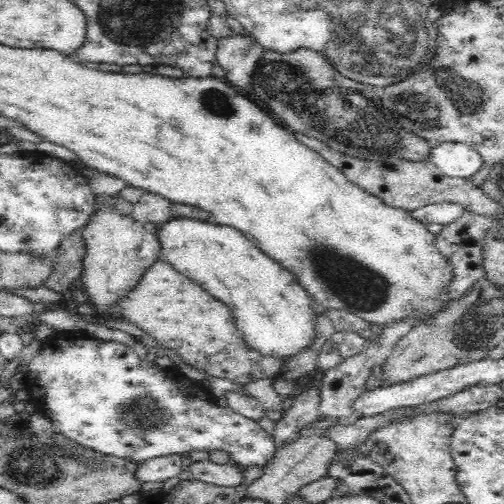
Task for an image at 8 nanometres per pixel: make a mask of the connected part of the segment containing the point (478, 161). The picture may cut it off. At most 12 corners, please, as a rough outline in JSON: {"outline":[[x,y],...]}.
{"outline":[[460,142],[432,146],[428,158],[446,176],[469,180],[484,159]]}

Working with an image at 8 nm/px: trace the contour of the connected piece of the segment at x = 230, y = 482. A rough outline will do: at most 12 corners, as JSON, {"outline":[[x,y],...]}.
{"outline":[[191,462],[192,479],[216,486],[243,485],[242,472],[228,462]]}

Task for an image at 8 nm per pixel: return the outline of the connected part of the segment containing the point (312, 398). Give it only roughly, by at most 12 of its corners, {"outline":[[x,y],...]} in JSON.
{"outline":[[320,389],[296,396],[274,427],[275,446],[298,440],[318,418]]}

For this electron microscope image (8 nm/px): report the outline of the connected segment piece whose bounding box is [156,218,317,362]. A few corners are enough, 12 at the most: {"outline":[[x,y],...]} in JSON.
{"outline":[[179,218],[161,259],[286,362],[316,340],[312,298],[239,230]]}

